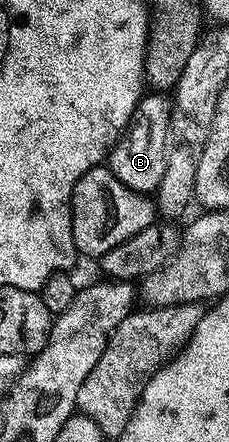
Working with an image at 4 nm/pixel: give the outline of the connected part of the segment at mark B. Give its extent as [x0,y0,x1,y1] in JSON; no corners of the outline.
[107,91,173,194]

